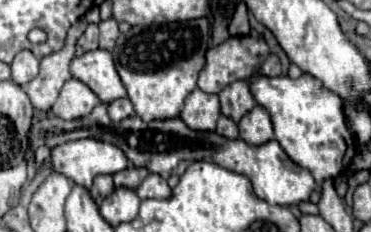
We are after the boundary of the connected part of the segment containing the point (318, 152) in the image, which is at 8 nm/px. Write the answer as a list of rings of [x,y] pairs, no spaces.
[[[257,72],[249,78],[249,84],[255,100],[271,114],[275,140],[293,162],[311,170],[317,180],[317,190],[321,190],[321,182],[325,178],[335,178],[343,172],[343,168],[349,168],[349,162],[355,156],[351,138],[353,134],[345,122],[343,100],[335,92],[327,90],[311,74],[303,74],[297,80],[291,80],[289,76],[269,78]]]

